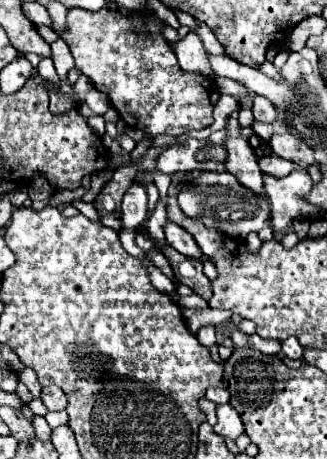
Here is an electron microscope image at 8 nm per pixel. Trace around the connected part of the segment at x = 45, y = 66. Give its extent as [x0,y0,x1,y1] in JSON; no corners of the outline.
[37,58,61,86]

